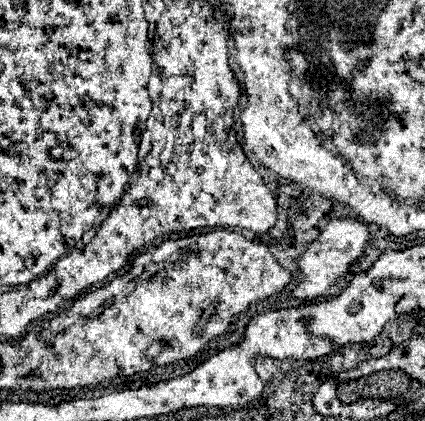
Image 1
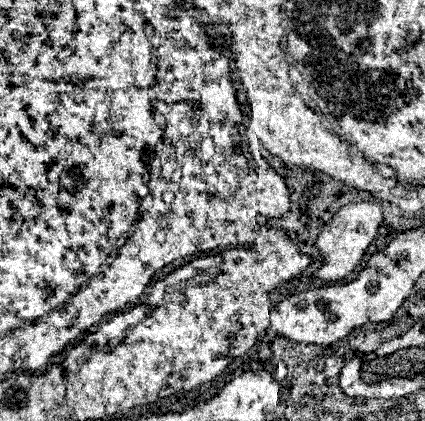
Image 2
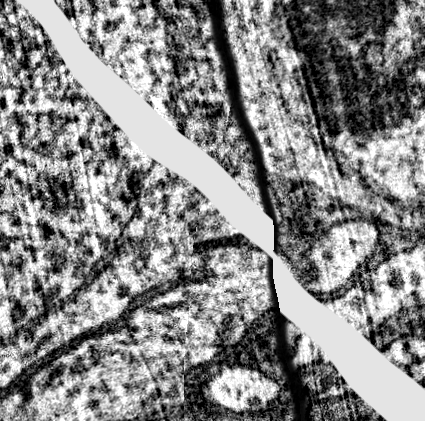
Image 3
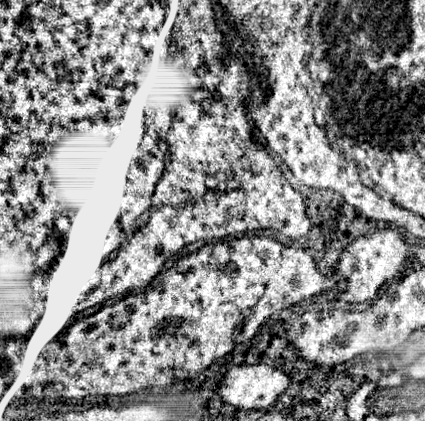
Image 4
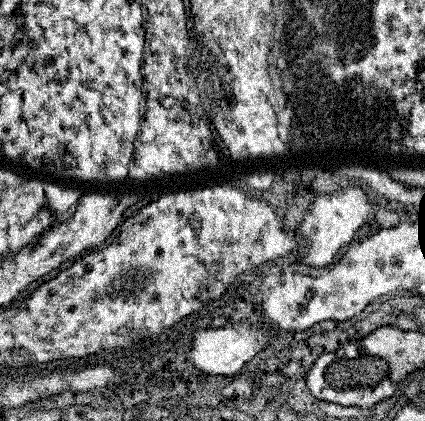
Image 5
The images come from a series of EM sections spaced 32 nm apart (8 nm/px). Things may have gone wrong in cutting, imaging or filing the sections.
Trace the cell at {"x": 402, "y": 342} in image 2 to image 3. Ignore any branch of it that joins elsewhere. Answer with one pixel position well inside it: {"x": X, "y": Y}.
{"x": 344, "y": 413}

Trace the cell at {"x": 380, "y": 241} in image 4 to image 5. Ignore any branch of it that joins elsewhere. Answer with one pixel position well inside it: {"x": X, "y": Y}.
{"x": 332, "y": 223}

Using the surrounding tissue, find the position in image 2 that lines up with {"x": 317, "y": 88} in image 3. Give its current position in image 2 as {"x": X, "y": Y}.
{"x": 320, "y": 77}

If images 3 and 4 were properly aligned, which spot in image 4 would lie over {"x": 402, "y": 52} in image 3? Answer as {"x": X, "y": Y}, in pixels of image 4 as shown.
{"x": 416, "y": 75}

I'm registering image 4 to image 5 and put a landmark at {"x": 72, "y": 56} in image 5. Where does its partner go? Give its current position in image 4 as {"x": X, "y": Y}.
{"x": 86, "y": 58}

